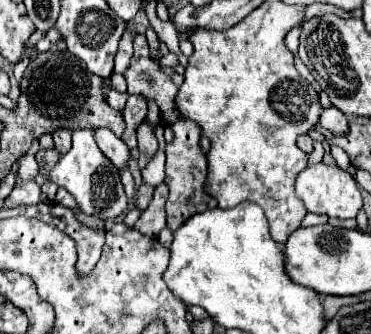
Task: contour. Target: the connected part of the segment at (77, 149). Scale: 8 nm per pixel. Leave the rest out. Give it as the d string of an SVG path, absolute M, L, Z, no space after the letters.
M92 128L72 132L72 148L58 160L58 164L48 172L48 176L50 176L50 182L66 188L76 198L76 202L84 214L108 220L108 218L116 218L116 216L124 214L124 210L128 208L128 198L124 194L120 174L96 146Z

